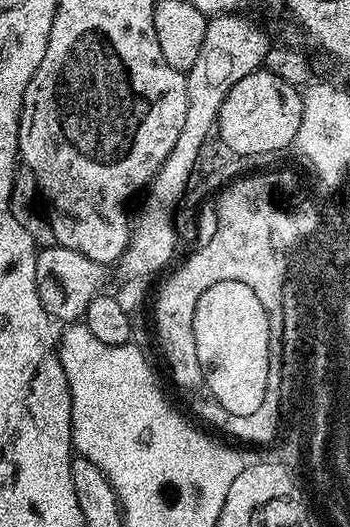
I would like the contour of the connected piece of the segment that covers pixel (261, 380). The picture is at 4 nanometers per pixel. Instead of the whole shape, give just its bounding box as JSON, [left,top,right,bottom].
[193,281,272,415]

